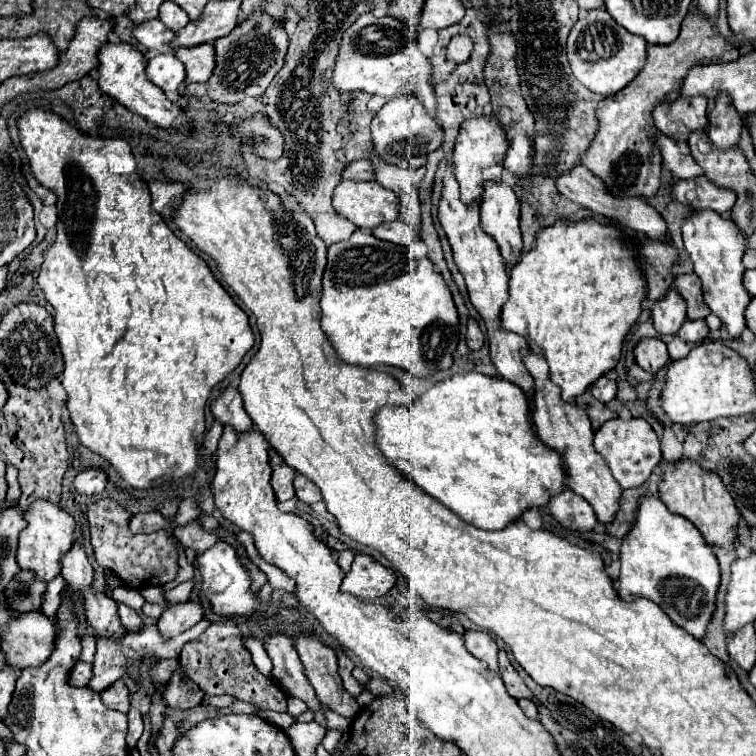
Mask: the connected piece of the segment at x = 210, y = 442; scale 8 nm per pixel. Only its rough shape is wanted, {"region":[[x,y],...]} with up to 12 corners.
{"region":[[218,422],[204,436],[206,450],[214,452],[222,436]]}

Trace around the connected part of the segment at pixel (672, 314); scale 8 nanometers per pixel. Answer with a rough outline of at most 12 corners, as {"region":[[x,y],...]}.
{"region":[[672,286],[650,312],[660,334],[676,334],[686,302]]}

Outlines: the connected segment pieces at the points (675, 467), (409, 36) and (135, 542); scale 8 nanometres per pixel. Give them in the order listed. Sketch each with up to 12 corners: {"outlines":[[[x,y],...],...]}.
{"outlines":[[[662,460],[660,498],[710,546],[736,550],[742,516],[720,476]],[[362,14],[342,36],[340,92],[414,94],[436,118],[416,28]],[[112,498],[90,506],[96,560],[130,588],[164,586],[178,554],[162,532],[134,534]]]}

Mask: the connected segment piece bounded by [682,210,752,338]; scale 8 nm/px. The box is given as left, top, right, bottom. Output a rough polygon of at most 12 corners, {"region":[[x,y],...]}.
{"region":[[714,210],[682,226],[704,302],[732,338],[746,330],[736,224]]}

